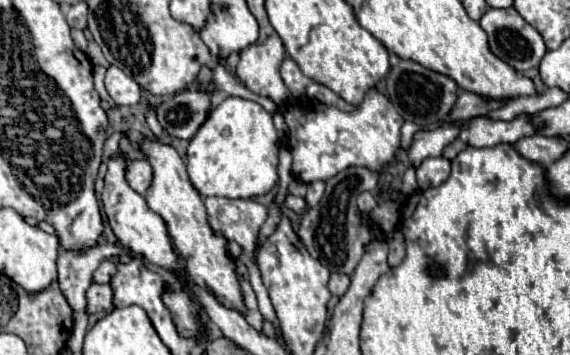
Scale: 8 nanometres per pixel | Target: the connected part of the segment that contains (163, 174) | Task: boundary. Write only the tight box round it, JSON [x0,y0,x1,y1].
[141,140,247,314]

